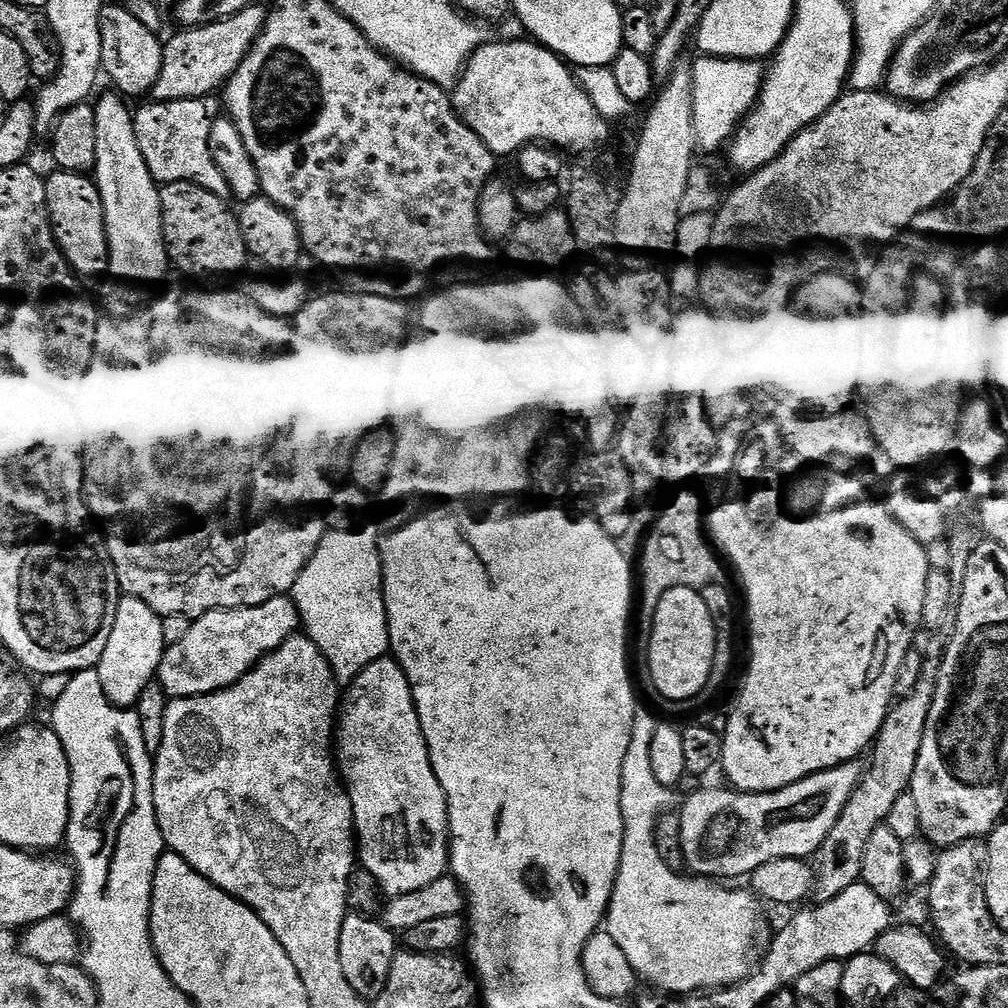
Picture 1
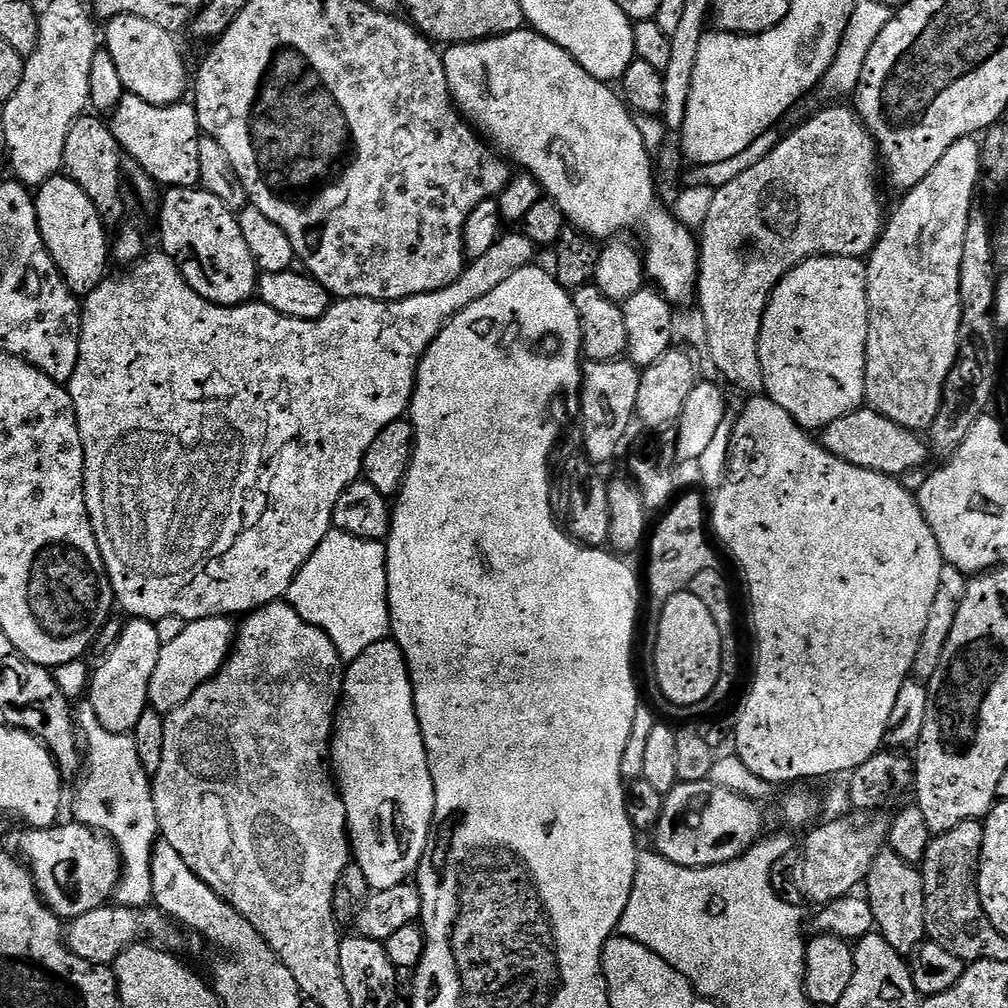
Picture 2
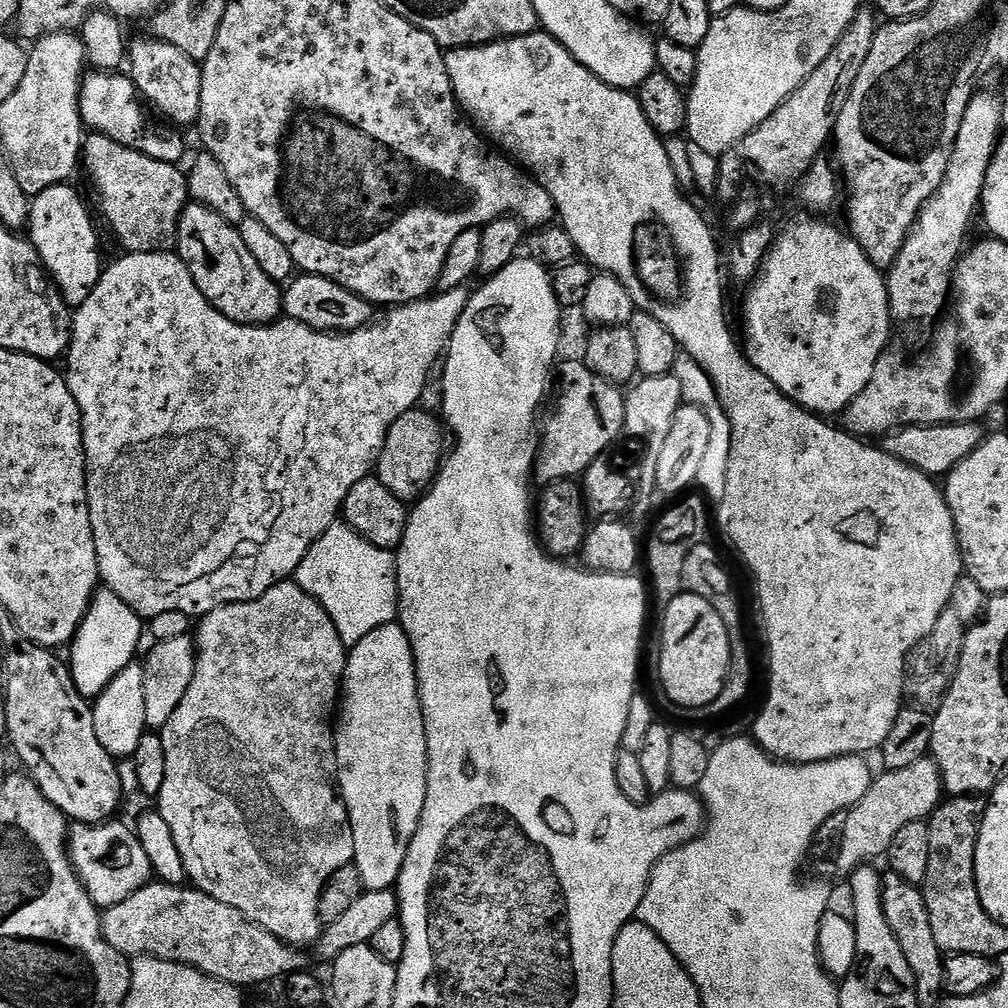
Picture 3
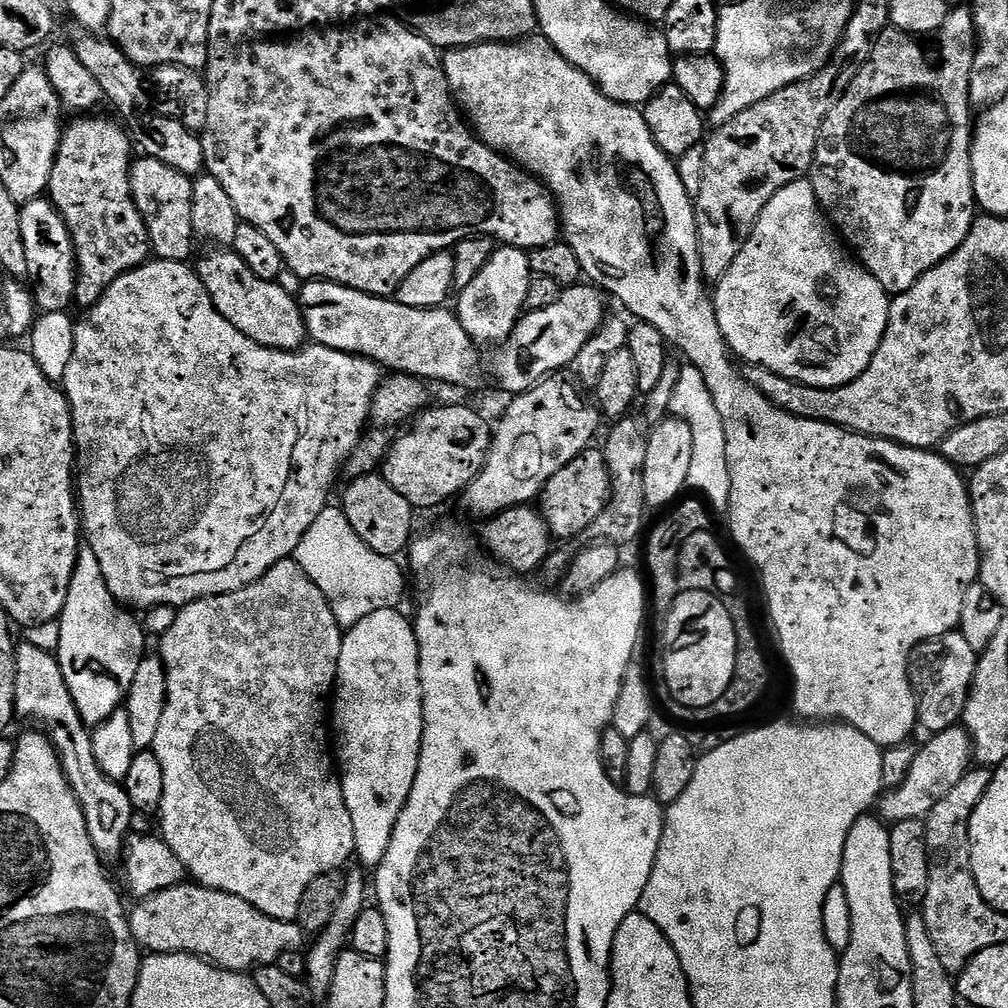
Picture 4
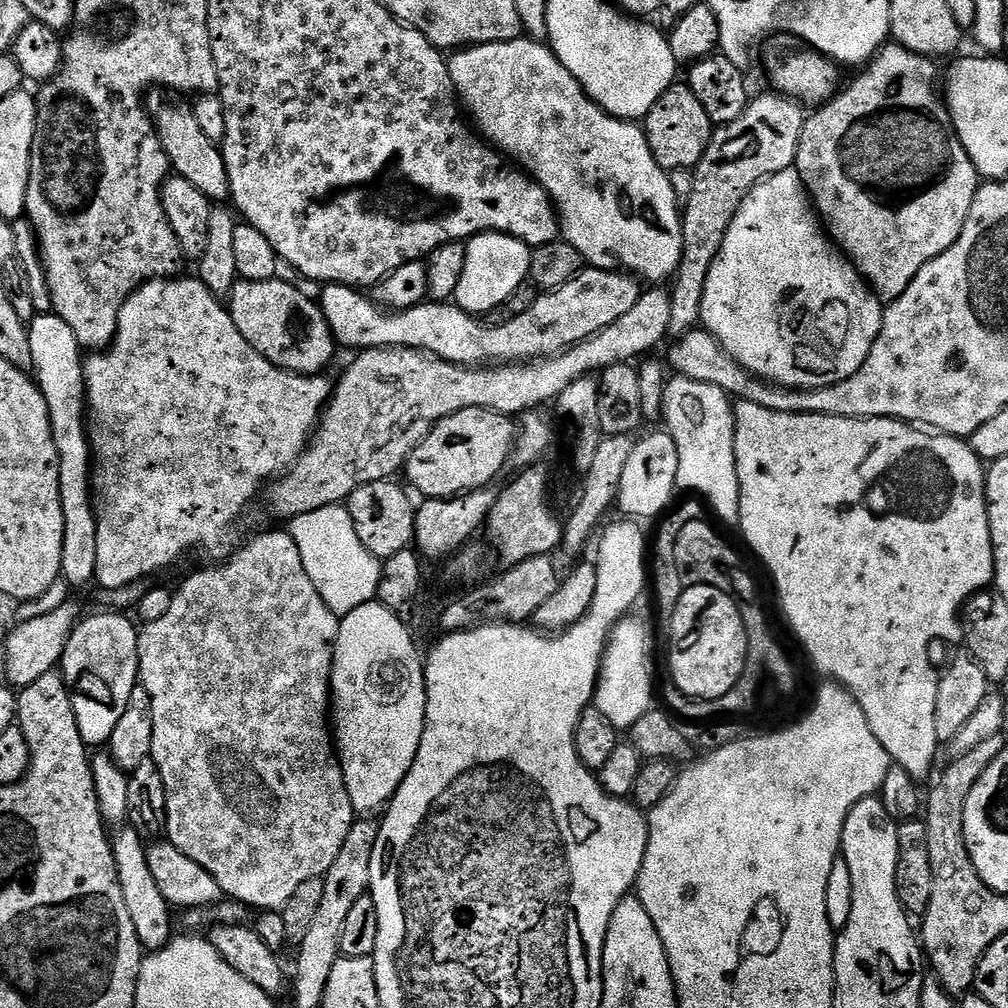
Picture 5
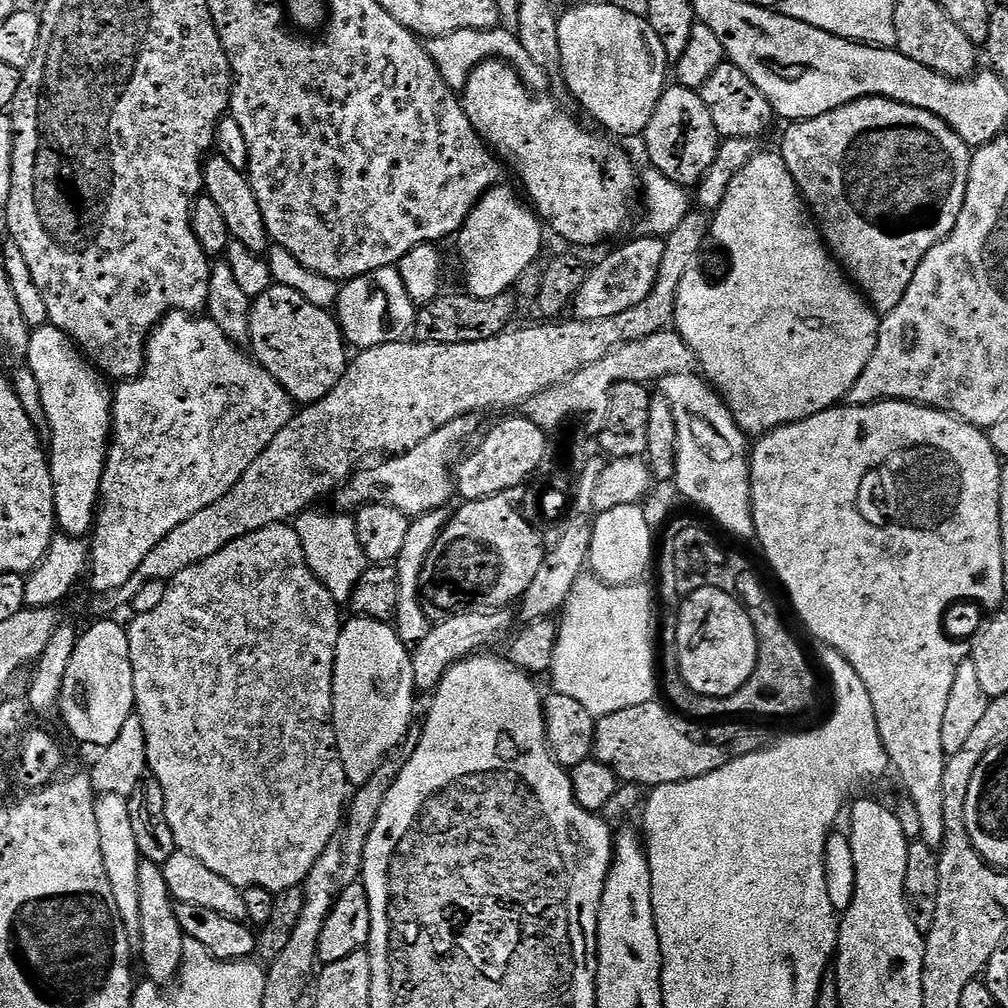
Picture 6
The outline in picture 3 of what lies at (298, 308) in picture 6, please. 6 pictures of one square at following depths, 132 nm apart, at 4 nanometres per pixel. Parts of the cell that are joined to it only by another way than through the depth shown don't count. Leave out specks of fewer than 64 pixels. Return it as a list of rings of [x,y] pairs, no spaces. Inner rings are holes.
[[[192,202],[185,208],[176,231],[175,251],[190,270],[194,286],[202,290],[206,302],[226,318],[239,324],[271,324],[282,316],[282,288],[266,278],[262,266],[246,250],[239,227],[227,224],[212,208]]]

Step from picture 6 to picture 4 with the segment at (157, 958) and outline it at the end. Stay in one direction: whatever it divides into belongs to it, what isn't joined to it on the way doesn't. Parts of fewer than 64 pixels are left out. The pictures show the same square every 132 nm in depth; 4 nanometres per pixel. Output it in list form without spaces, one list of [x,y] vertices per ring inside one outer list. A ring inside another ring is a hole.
[[[20,642],[16,645],[16,716],[33,720],[36,723],[33,725],[39,726],[48,741],[56,747],[68,785],[82,806],[82,814],[86,814],[86,830],[90,830],[90,842],[94,842],[94,850],[105,862],[119,861],[124,842],[132,832],[134,813],[130,798],[121,781],[111,780],[102,774],[98,760],[94,758],[89,725],[78,714],[78,706],[74,706],[66,678],[62,678],[60,661],[49,649],[47,652],[36,644]]]

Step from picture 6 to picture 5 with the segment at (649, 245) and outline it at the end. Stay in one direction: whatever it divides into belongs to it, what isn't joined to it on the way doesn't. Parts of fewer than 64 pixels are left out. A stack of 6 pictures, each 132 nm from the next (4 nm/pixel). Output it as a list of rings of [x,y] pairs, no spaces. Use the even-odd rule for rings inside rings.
[[[588,266],[577,272],[573,280],[567,280],[560,288],[537,295],[534,306],[522,310],[522,314],[512,316],[505,324],[496,324],[493,328],[483,328],[475,315],[464,312],[452,302],[425,302],[403,310],[385,310],[369,297],[368,301],[363,291],[348,288],[345,284],[327,285],[321,291],[318,303],[324,311],[332,337],[341,349],[413,348],[419,352],[427,352],[429,356],[436,356],[439,360],[461,364],[463,368],[483,368],[543,360],[549,356],[556,356],[566,348],[581,344],[586,338],[597,336],[599,332],[606,330],[606,326],[610,326],[612,322],[618,322],[622,314],[634,310],[634,302],[638,302],[641,291],[641,281],[623,270],[607,272]]]

